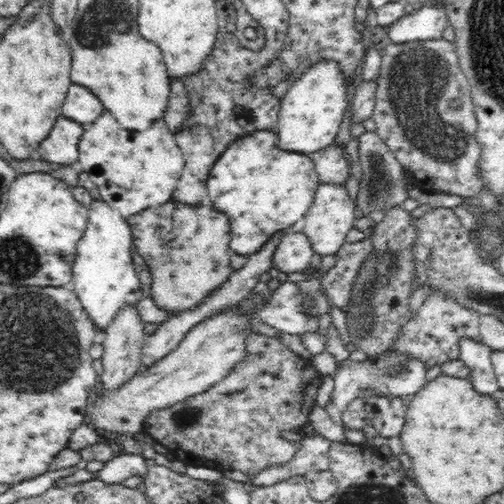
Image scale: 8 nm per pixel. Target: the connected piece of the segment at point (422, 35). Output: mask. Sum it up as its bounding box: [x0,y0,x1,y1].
[387,4,448,43]

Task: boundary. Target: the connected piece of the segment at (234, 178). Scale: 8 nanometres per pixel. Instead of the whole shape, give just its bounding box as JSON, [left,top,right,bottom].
[208,130,319,254]

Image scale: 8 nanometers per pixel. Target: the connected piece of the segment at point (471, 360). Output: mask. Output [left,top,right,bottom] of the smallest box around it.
[460,341,499,396]

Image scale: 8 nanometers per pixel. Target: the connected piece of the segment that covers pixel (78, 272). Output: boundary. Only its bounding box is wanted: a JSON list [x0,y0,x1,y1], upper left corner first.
[69,197,144,332]

